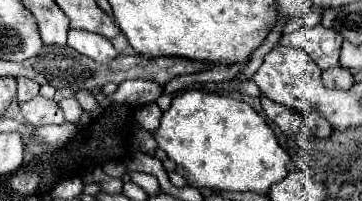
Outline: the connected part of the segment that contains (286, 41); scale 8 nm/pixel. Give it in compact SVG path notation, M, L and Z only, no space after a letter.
M315 25L315 27L301 27L289 35L281 35L277 45L297 47L305 51L307 57L311 57L321 69L331 69L339 65L341 43L343 37L339 37L339 33L323 25Z

